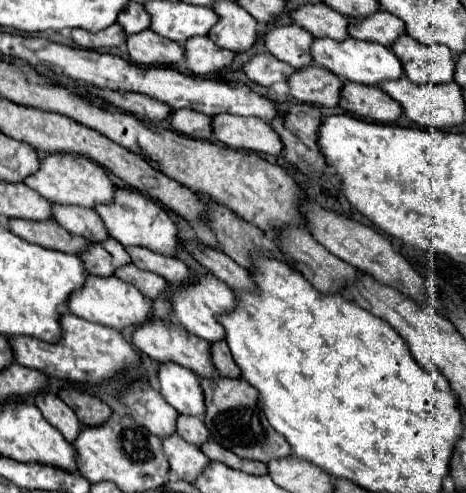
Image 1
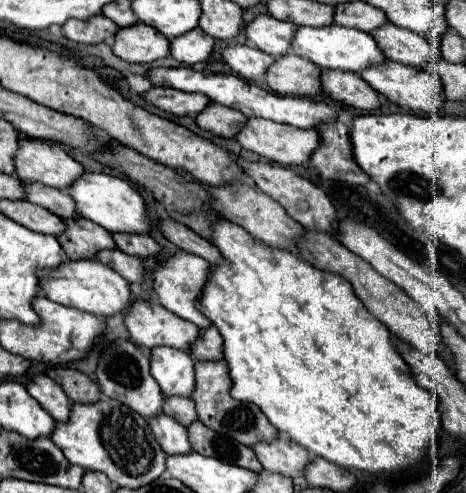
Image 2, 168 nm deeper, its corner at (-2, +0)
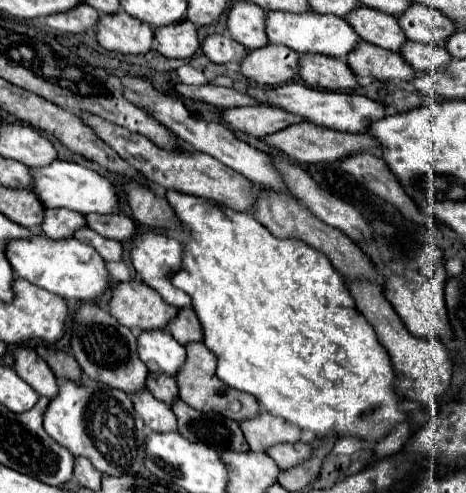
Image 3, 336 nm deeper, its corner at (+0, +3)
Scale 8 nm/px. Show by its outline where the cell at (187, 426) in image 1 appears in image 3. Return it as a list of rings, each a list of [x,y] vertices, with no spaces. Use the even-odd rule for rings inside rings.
[[[148,373],[146,387],[152,391],[152,395],[168,405],[178,397],[178,385],[174,377],[158,377],[158,373]]]

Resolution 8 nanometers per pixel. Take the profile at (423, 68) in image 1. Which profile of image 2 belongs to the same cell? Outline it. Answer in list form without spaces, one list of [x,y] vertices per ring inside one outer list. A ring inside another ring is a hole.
[[[386,24],[374,32],[370,32],[384,56],[392,62],[400,62],[404,66],[412,66],[416,70],[426,70],[430,62],[438,58],[438,46],[432,44],[426,36],[414,34],[394,24]]]

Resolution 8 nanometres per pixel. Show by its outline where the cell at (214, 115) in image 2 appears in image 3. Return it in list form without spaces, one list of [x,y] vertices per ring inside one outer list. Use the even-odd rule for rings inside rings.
[[[256,105],[256,107],[234,107],[224,111],[224,121],[248,135],[266,137],[270,133],[278,133],[294,123],[302,123],[304,119],[292,113],[286,113],[278,107]]]

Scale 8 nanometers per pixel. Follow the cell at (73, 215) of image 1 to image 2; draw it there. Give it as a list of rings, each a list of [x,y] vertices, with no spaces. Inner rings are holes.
[[[24,184],[26,186],[26,196],[28,202],[38,204],[52,214],[68,220],[68,218],[82,218],[80,212],[76,212],[76,202],[70,198],[70,194],[58,192],[56,188],[48,188],[44,184]]]

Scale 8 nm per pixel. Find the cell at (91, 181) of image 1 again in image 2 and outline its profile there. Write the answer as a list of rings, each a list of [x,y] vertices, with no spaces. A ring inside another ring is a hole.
[[[26,138],[20,140],[20,152],[16,152],[16,174],[28,184],[40,182],[50,188],[68,190],[84,174],[84,166],[64,152],[60,144]]]

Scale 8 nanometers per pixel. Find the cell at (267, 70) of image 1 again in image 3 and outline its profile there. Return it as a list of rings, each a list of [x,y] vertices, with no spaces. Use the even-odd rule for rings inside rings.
[[[208,35],[202,41],[202,53],[212,63],[238,63],[246,55],[246,47],[236,43],[230,35]]]

